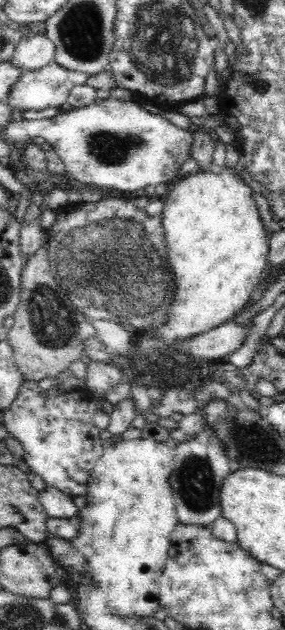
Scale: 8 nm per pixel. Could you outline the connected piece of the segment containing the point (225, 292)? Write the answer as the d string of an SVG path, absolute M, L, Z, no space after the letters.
M226 164L223 171L219 172L219 174L215 174L212 171L199 171L195 174L183 175L170 184L169 194L164 196L165 209L162 212L162 223L164 226L164 235L166 236L166 252L168 252L169 267L171 267L171 271L175 275L176 297L172 305L168 308L168 319L164 323L161 323L157 330L152 329L150 332L159 343L159 349L163 352L161 354L163 358L169 358L171 354L175 354L175 351L171 351L169 347L166 347L167 342L171 342L175 338L187 338L187 336L195 336L199 332L207 332L207 330L211 330L211 328L215 328L235 317L237 313L242 311L241 308L247 304L251 292L255 290L255 286L259 284L260 279L265 274L269 262L269 231L263 227L258 204L252 198L254 196L253 189L245 182L241 175L238 175L237 169L238 167L229 168Z

